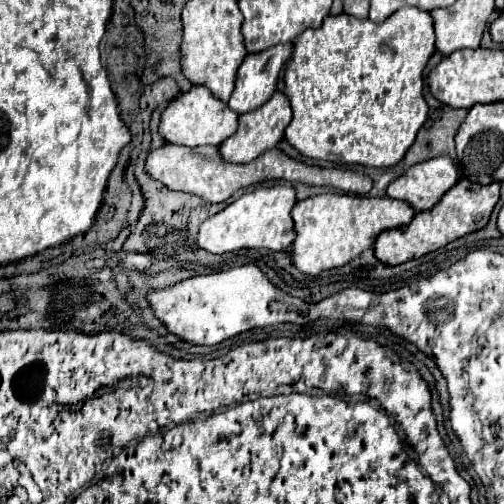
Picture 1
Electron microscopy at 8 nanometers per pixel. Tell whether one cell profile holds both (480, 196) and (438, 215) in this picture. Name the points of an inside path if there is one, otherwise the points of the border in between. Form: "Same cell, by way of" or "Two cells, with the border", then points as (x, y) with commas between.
Same cell, by way of (457, 201)

